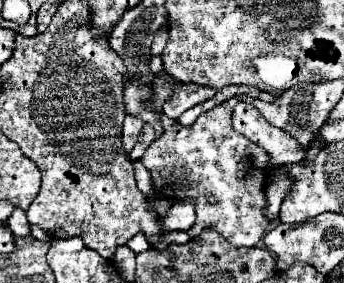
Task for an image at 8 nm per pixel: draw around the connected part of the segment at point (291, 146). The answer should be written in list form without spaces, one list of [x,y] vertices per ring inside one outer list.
[[[238,102],[232,114],[234,130],[248,140],[256,142],[270,154],[270,164],[280,166],[280,164],[298,164],[304,158],[304,148],[298,146],[298,142],[282,132],[280,128],[268,124],[264,116],[246,102]]]

